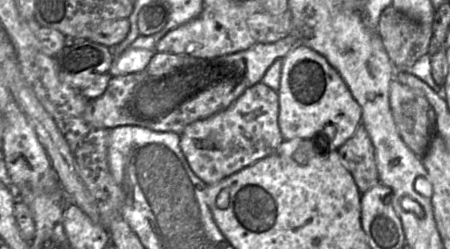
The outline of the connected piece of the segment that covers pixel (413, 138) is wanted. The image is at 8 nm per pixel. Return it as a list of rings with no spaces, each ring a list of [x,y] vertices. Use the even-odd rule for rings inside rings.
[[[393,79],[390,83],[390,107],[402,140],[422,158],[432,138],[428,118],[430,103],[421,93]]]

